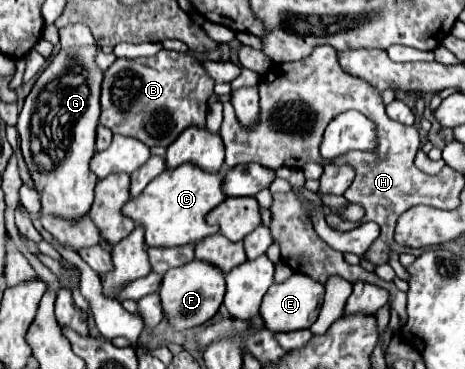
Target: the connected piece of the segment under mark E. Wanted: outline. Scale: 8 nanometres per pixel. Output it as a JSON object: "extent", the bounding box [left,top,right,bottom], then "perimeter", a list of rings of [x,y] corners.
{"extent":[260,273,324,333],"perimeter":[[[294,273],[288,281],[274,283],[268,289],[260,307],[260,317],[264,319],[266,329],[272,333],[290,333],[290,331],[308,329],[318,319],[322,301],[324,301],[324,285],[310,279],[308,275]]]}

